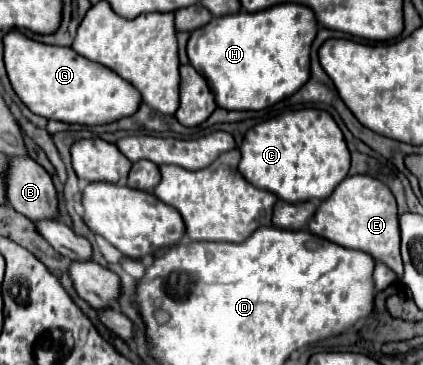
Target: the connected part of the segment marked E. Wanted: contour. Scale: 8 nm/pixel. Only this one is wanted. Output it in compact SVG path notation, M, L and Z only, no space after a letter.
M348 176L338 184L330 198L322 200L314 218L310 220L308 228L332 240L344 248L356 248L368 252L378 262L384 262L392 268L398 278L402 278L402 258L400 258L400 226L398 226L398 212L396 200L388 186L372 176Z

